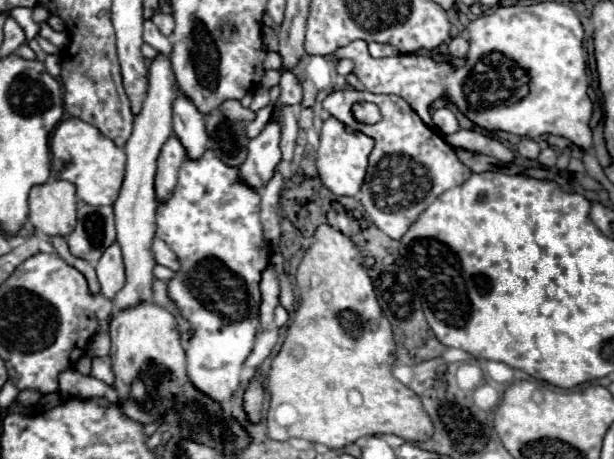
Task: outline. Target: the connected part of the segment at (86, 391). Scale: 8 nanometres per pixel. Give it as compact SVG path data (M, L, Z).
M75 368L65 370L61 374L59 388L61 388L63 398L83 398L83 400L85 398L105 398L115 404L119 402L117 392L109 384L105 384L93 376L83 376Z

